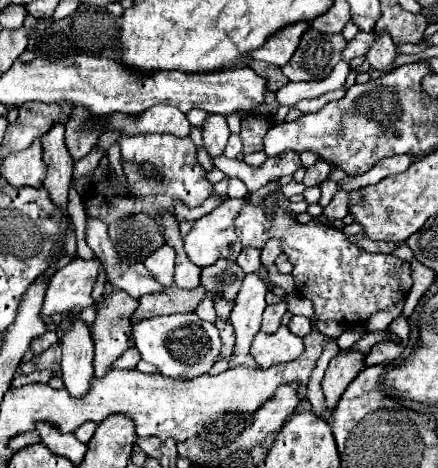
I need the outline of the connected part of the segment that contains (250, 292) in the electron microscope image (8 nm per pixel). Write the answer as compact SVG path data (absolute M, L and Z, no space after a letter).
M246 275L242 289L236 297L236 305L230 313L232 325L236 329L236 347L230 357L230 367L238 365L256 367L256 361L252 361L250 355L250 343L252 337L260 331L262 311L266 307L264 295L266 295L264 281L258 275Z

